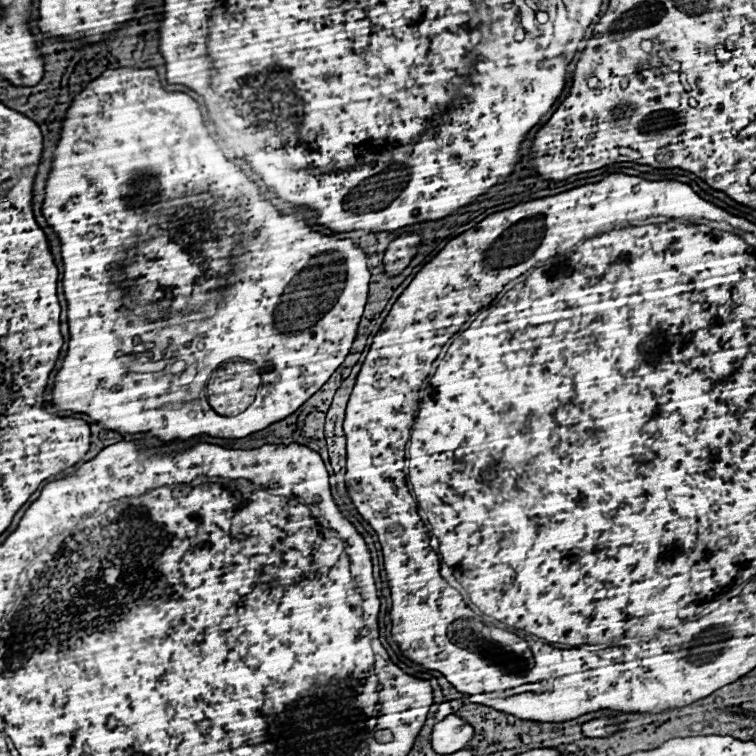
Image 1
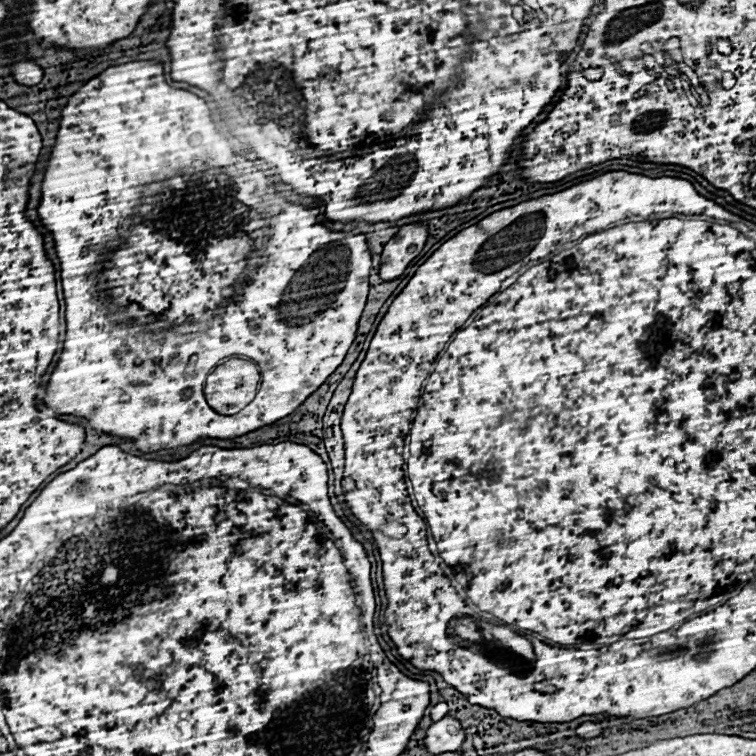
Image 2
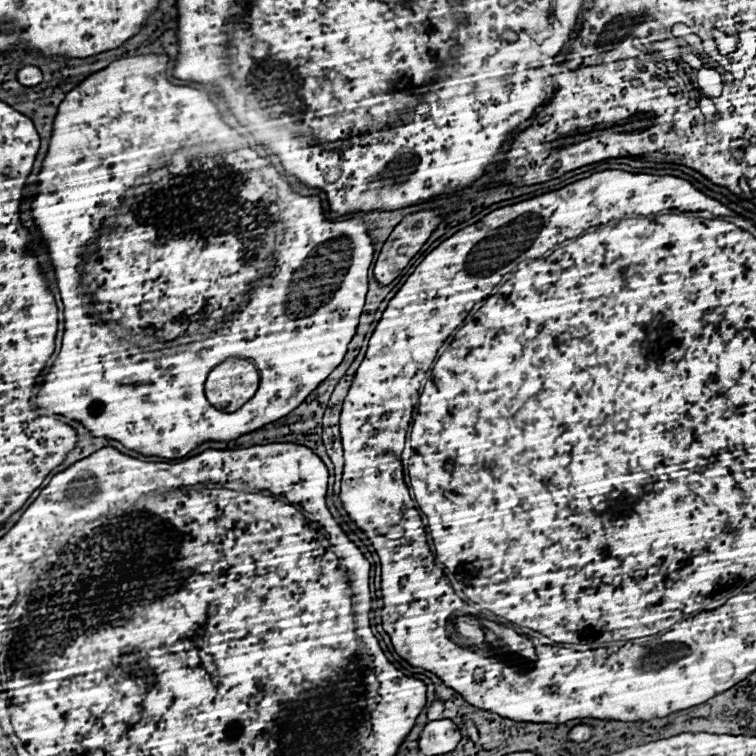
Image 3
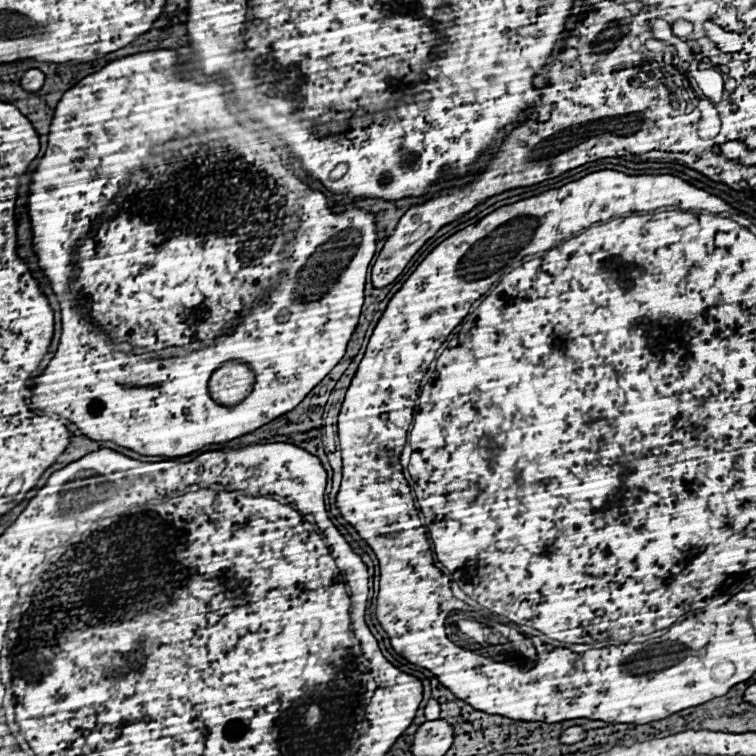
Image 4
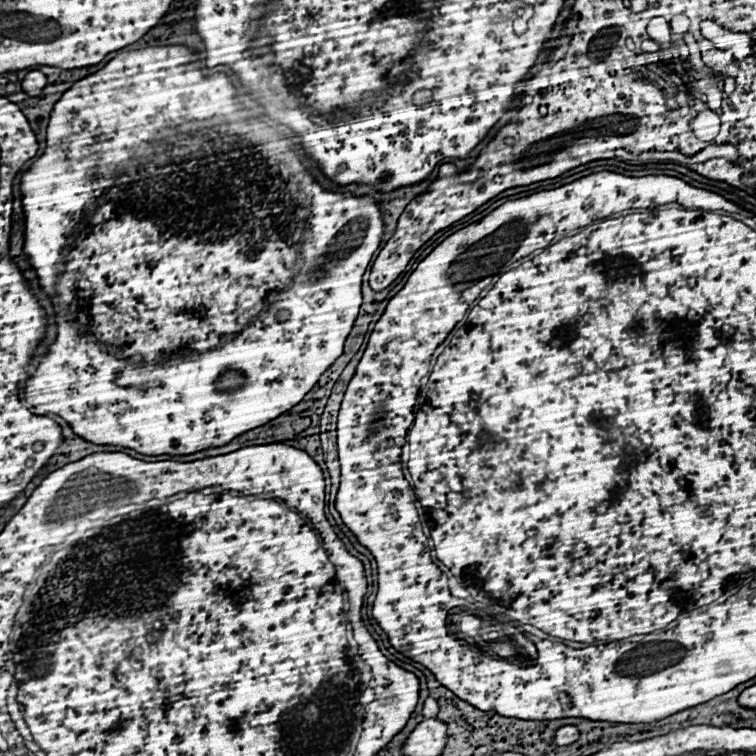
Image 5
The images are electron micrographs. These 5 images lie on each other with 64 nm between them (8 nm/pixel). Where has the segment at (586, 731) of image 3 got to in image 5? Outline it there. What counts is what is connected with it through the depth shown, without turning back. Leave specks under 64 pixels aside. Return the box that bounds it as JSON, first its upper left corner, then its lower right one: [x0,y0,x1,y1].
[554,726,580,746]

